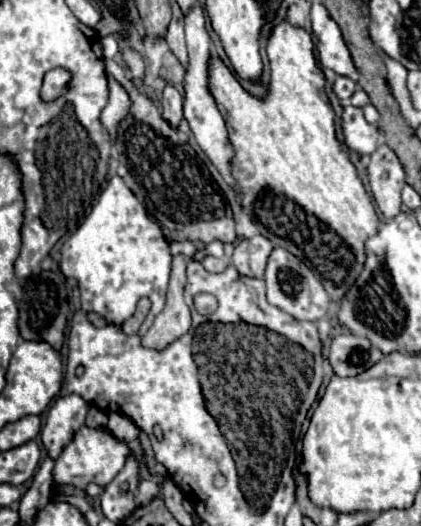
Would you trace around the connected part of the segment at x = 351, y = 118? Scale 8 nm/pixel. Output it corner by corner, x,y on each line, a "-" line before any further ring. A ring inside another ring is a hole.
346,106
340,126
342,126
344,144
350,150
354,150
358,156
368,156
376,150
376,138
380,134
380,130
370,126
364,120
364,114
360,108

